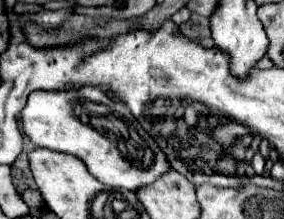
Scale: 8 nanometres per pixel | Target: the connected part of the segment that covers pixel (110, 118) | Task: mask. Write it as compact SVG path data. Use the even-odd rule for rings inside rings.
M85 85L73 91L33 91L23 109L23 129L35 145L81 159L89 173L109 187L137 193L171 169L167 155L137 123L131 111L119 101L109 99L99 87ZM139 141L145 141L147 147L143 149Z

